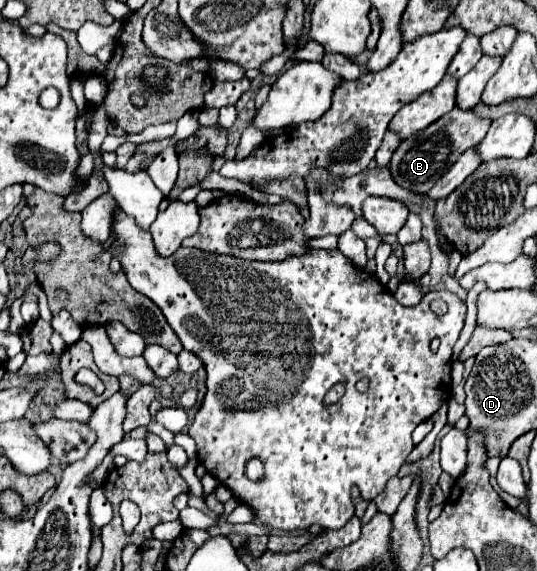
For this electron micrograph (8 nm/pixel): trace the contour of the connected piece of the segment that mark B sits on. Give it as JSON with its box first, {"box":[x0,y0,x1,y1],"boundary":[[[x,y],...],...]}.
{"box":[389,107,491,193],"boundary":[[[455,107],[451,113],[443,115],[439,121],[431,123],[427,129],[401,141],[401,145],[395,149],[391,163],[389,163],[393,181],[399,187],[409,189],[413,193],[427,193],[427,189],[431,189],[435,181],[443,173],[447,173],[447,169],[459,159],[461,153],[479,145],[489,125],[491,125],[489,119],[479,119],[473,111],[461,111],[459,107]]]}

